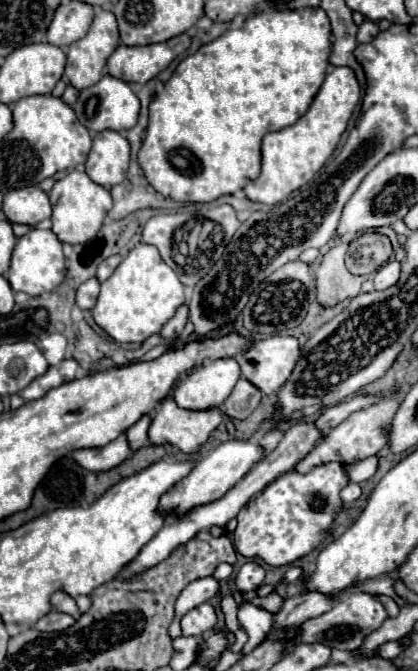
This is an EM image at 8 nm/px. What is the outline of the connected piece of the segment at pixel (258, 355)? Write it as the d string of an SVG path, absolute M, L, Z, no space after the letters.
M269 337L269 339L261 339L249 345L249 349L241 355L237 355L237 363L241 365L241 373L243 377L251 379L251 383L255 383L255 387L259 387L265 395L277 393L281 389L281 385L289 379L297 359L299 359L299 341L295 337Z

